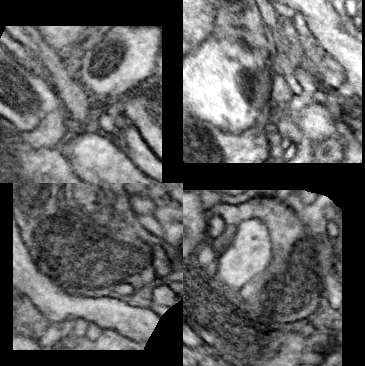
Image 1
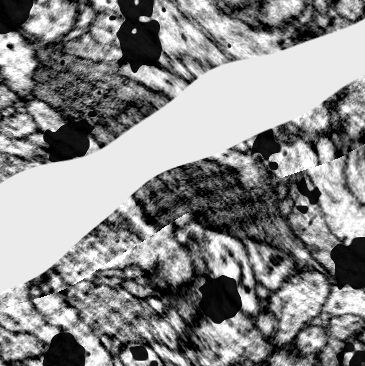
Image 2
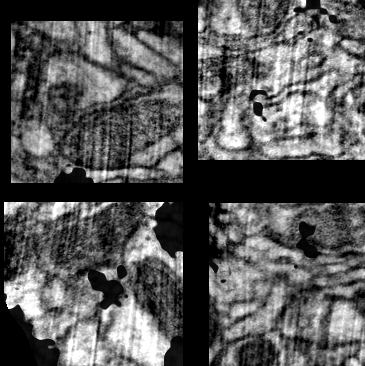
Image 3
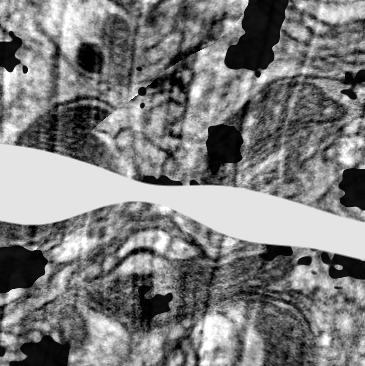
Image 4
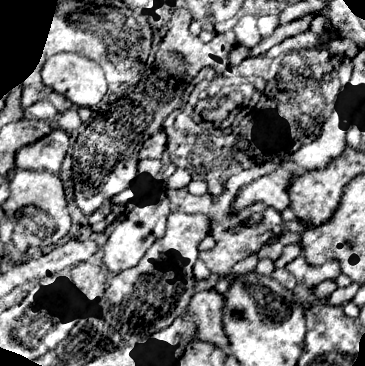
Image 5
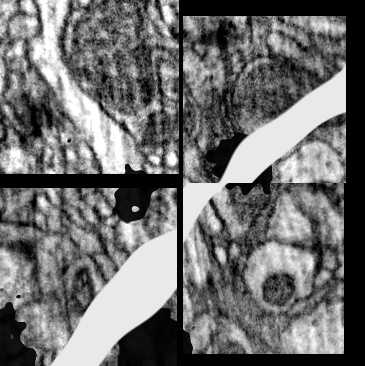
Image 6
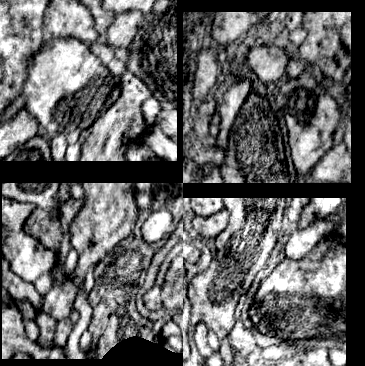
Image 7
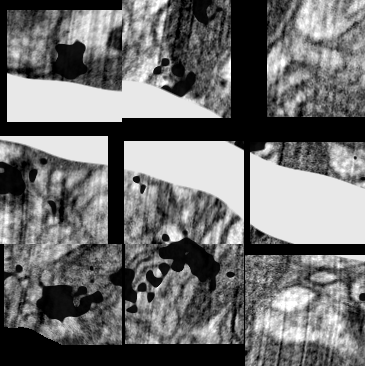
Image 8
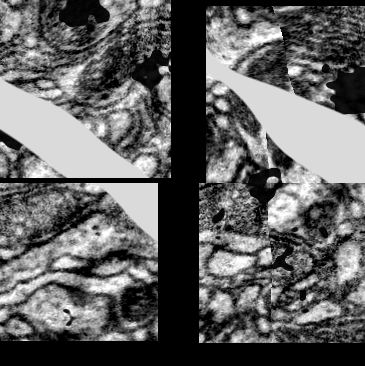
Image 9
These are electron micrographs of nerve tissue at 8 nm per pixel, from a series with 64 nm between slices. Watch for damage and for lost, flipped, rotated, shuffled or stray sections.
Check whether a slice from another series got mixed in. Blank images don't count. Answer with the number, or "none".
2

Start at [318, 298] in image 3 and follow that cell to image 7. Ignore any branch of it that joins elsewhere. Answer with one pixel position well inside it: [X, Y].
[49, 232]

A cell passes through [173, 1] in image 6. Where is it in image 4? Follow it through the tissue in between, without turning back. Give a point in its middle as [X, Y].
[358, 143]

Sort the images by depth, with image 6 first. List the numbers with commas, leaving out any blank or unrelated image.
6, 1, 5, 4, 8, 9, 7, 3

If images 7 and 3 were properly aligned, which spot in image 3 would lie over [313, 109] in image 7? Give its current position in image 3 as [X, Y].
[60, 88]

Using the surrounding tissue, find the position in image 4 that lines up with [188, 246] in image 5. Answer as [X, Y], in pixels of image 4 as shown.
[116, 145]

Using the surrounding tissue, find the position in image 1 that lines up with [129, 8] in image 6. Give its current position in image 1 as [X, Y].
[136, 256]

